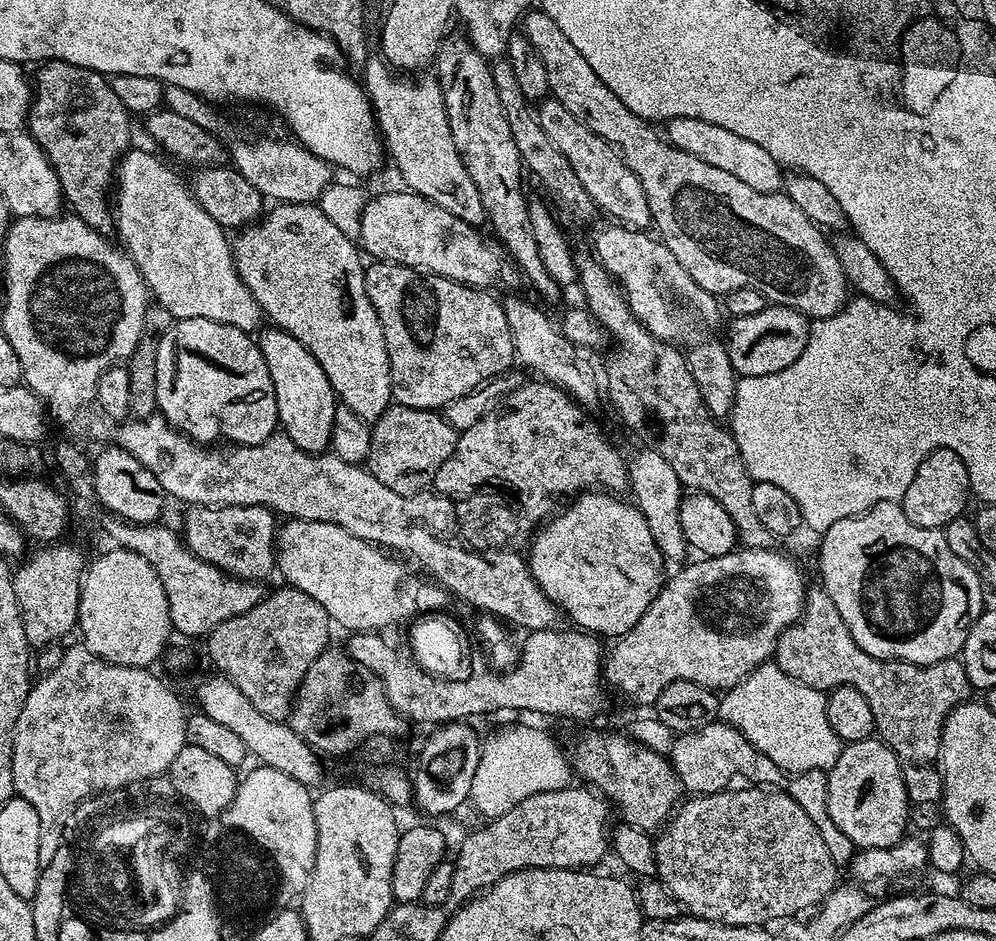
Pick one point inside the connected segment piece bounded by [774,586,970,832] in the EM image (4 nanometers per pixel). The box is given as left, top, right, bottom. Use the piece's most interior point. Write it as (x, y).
(911, 702)

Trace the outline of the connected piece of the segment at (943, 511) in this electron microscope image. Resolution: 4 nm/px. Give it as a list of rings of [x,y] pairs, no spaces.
[[[949,448],[934,450],[920,463],[918,470],[912,475],[910,486],[906,486],[906,494],[902,507],[906,518],[918,526],[939,528],[943,530],[954,518],[965,515],[972,483],[968,477],[966,466],[958,454]]]

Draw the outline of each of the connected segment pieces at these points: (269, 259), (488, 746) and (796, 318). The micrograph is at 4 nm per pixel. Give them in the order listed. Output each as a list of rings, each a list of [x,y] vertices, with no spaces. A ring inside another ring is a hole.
[[[277,203],[237,236],[240,237],[231,241],[232,261],[246,290],[254,294],[261,313],[267,319],[269,316],[275,327],[298,338],[298,342],[318,358],[318,366],[322,366],[322,374],[326,374],[339,403],[354,410],[354,414],[365,422],[374,422],[393,403],[390,358],[386,354],[382,322],[366,294],[366,264],[360,261],[362,252],[353,237],[342,234],[342,230],[338,230],[315,203]]]
[[[520,724],[517,728],[504,728],[501,732],[494,733],[489,740],[483,741],[477,770],[474,772],[470,804],[476,807],[484,818],[501,816],[506,810],[522,802],[522,798],[530,798],[530,794],[542,794],[546,790],[567,788],[573,780],[573,765],[565,752],[563,754],[559,746],[542,729],[527,728],[526,725]]]
[[[774,303],[758,310],[758,314],[733,316],[730,323],[726,347],[737,377],[778,374],[778,370],[786,370],[786,366],[798,362],[798,354],[802,354],[808,341],[810,327],[809,317],[790,306]]]

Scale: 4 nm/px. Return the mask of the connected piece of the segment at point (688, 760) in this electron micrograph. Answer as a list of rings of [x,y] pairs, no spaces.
[[[719,718],[698,730],[679,733],[673,739],[670,759],[681,785],[687,791],[689,788],[692,794],[723,792],[739,772],[748,779],[745,781],[756,786],[775,785],[775,780],[782,776],[780,769],[774,766],[774,762],[770,762],[770,758],[766,758],[766,754],[762,754],[762,750],[754,747],[733,724],[725,724]]]

